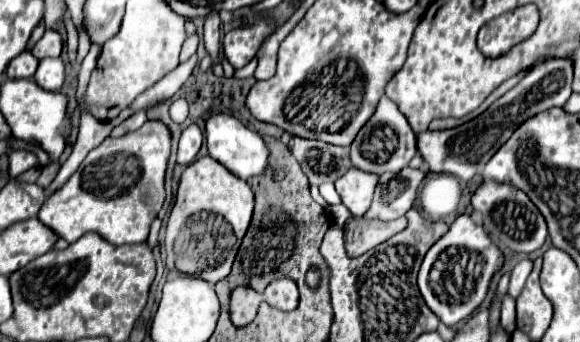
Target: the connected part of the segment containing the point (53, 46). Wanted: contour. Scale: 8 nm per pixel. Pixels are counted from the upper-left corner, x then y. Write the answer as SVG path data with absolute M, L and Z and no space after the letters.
M46 30L44 36L32 46L30 52L38 60L42 60L46 56L60 56L60 52L62 52L62 38L60 38L60 34L54 32L54 30Z

